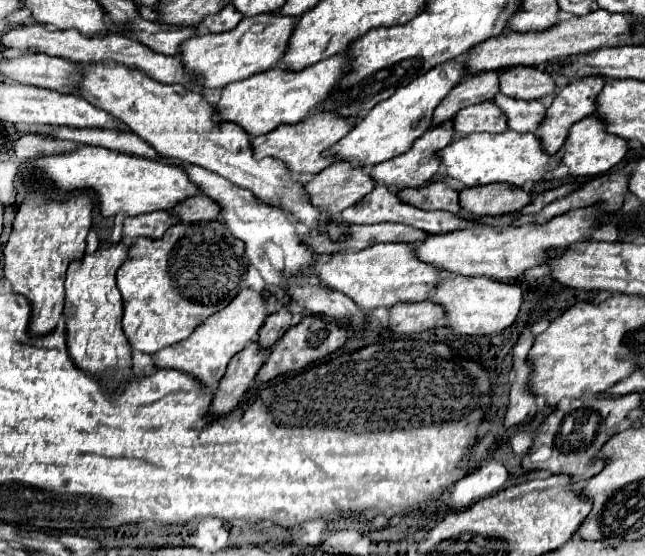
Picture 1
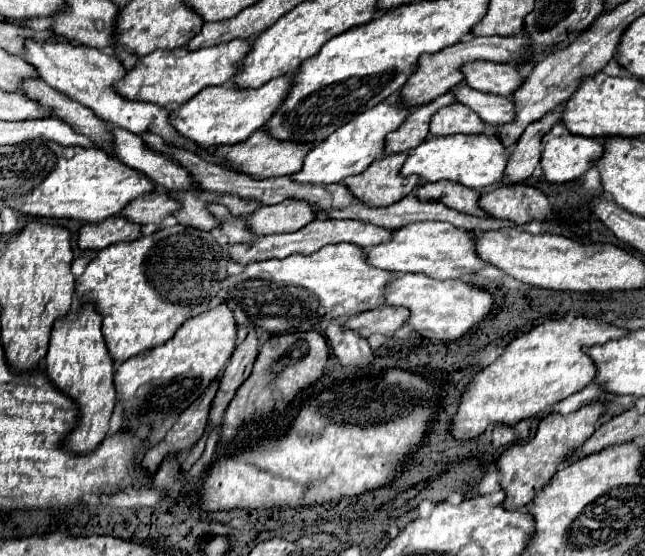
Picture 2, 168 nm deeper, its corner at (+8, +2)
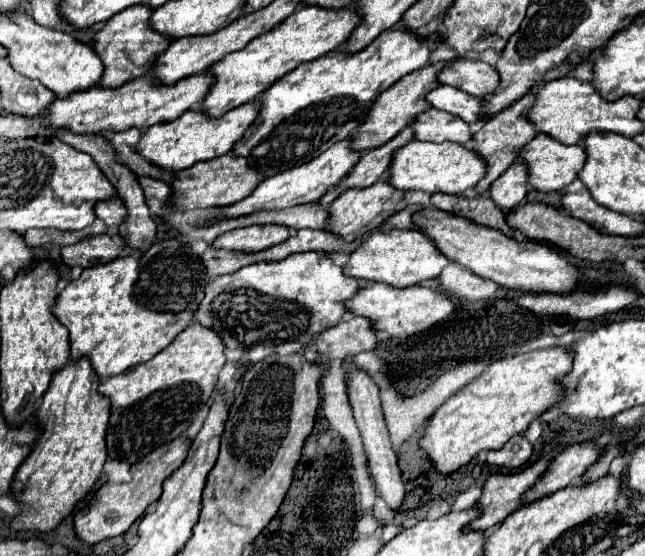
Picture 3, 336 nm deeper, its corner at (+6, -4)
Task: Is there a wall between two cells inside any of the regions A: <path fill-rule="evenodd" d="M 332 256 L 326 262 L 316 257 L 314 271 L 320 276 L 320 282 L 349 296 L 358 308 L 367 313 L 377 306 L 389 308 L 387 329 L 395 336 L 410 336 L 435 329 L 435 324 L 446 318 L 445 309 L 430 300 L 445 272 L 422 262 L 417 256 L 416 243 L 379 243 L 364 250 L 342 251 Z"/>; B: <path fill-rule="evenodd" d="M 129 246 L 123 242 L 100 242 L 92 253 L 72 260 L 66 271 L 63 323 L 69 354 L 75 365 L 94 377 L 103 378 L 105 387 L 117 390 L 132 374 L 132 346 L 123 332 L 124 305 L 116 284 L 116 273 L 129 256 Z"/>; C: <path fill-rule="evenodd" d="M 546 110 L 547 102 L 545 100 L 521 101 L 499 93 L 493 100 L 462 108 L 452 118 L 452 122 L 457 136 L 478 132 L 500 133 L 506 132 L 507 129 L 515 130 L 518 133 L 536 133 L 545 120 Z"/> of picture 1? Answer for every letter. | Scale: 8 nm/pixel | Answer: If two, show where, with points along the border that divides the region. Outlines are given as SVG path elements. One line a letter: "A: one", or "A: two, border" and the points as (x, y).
A: two, border (429, 299), (402, 301), (396, 303), (390, 309)
B: one
C: two, border (493, 100), (505, 116), (505, 121), (509, 128)

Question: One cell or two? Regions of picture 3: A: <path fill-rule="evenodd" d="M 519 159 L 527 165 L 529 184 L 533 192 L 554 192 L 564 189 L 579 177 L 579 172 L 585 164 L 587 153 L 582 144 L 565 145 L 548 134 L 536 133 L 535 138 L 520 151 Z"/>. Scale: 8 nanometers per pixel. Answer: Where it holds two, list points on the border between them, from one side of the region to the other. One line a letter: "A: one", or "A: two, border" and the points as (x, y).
A: one

